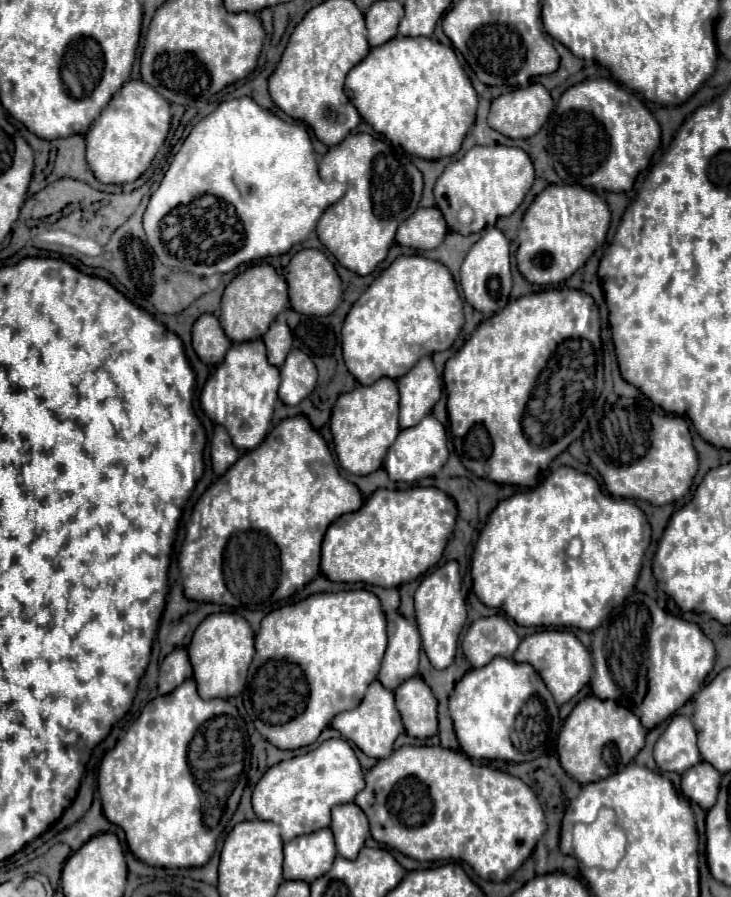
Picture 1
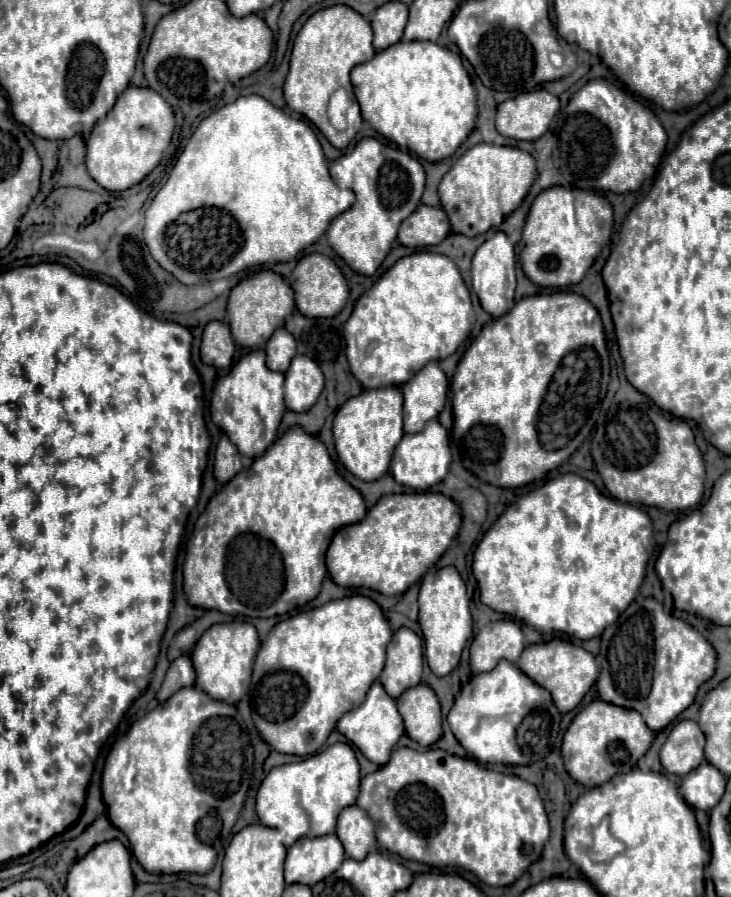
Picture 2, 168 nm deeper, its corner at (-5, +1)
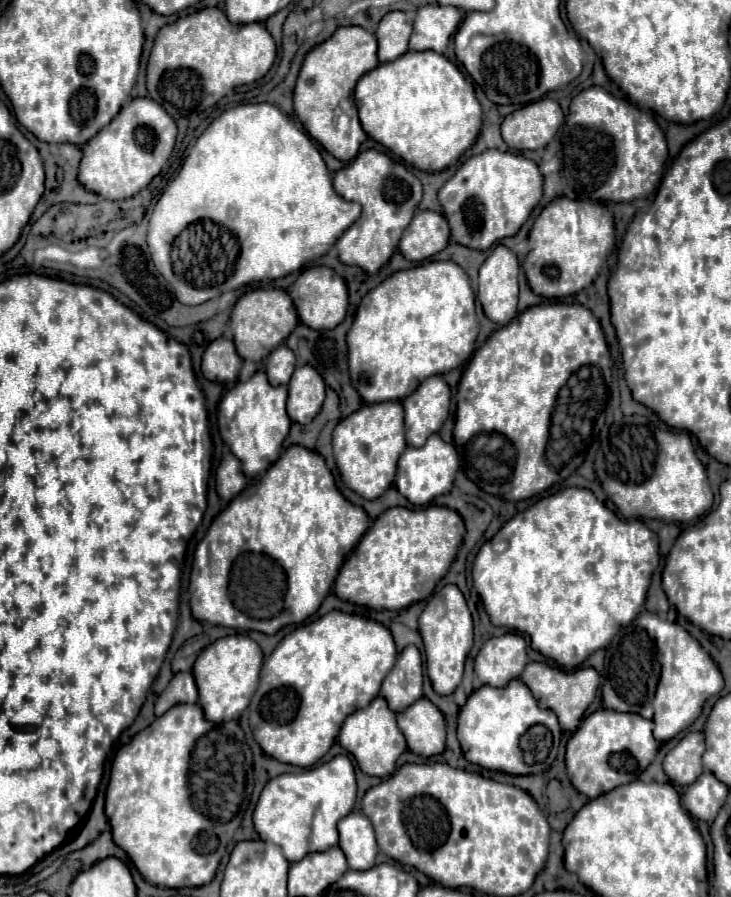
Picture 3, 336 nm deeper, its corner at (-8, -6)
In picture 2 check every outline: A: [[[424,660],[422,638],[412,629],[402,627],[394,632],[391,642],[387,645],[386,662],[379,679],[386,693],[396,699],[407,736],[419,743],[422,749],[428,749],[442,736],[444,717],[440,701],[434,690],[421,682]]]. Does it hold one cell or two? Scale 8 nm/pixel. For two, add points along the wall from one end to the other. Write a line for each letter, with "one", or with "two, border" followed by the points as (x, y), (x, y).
A: two, border (420, 681), (418, 684), (412, 685), (396, 699)

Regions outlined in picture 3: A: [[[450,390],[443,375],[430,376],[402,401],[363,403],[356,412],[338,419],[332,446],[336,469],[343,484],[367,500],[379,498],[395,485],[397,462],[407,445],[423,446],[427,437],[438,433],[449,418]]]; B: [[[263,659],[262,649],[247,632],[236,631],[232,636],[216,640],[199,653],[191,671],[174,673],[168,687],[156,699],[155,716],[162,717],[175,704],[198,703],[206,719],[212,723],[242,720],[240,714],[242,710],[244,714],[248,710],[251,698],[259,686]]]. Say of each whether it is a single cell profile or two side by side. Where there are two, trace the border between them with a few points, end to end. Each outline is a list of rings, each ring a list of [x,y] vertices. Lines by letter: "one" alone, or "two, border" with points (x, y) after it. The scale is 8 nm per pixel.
A: two, border (401, 401), (404, 413), (404, 438), (407, 444)
B: two, border (191, 671), (197, 688), (198, 702)

